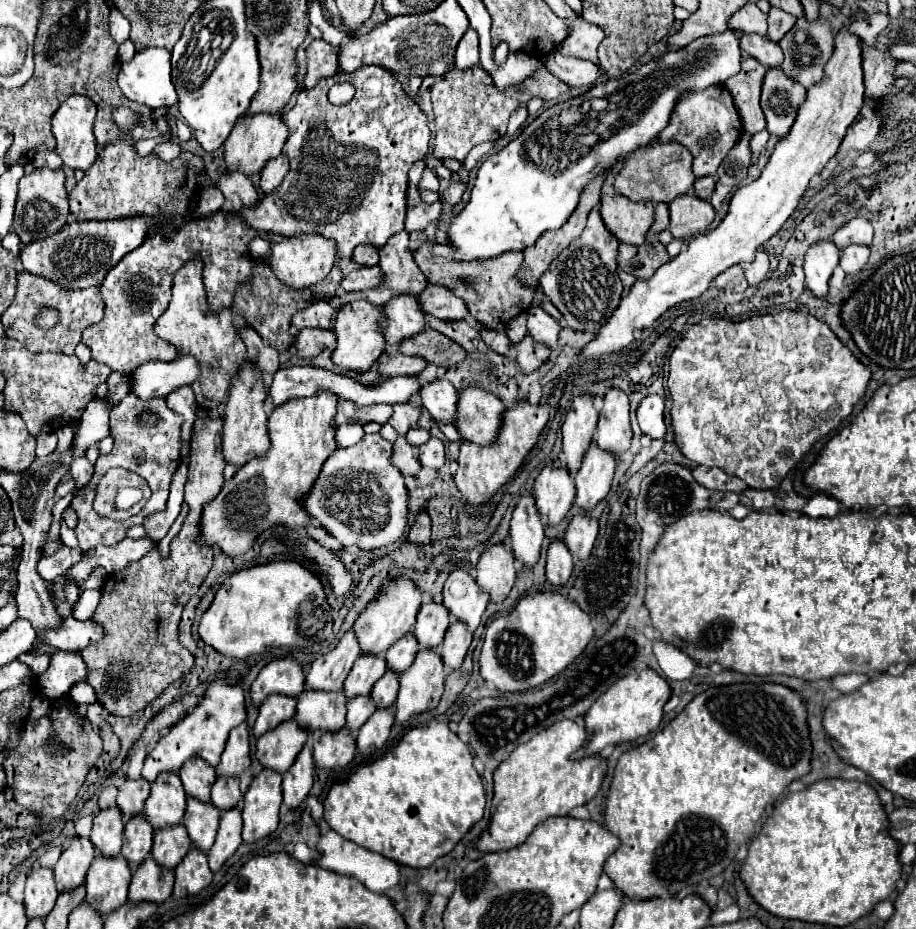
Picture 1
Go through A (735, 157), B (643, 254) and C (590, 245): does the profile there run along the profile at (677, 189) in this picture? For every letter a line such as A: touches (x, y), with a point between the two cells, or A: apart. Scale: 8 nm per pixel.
A: apart
B: apart
C: apart

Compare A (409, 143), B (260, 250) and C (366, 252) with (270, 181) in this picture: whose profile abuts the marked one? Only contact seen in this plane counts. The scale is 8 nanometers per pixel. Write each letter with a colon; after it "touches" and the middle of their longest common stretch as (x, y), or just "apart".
A: touches (283, 178)
B: apart
C: apart

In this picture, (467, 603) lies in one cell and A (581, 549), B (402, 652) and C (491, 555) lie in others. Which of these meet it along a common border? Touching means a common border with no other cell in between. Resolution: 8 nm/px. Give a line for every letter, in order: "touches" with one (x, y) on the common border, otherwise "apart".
A: apart
B: apart
C: touches (479, 587)

